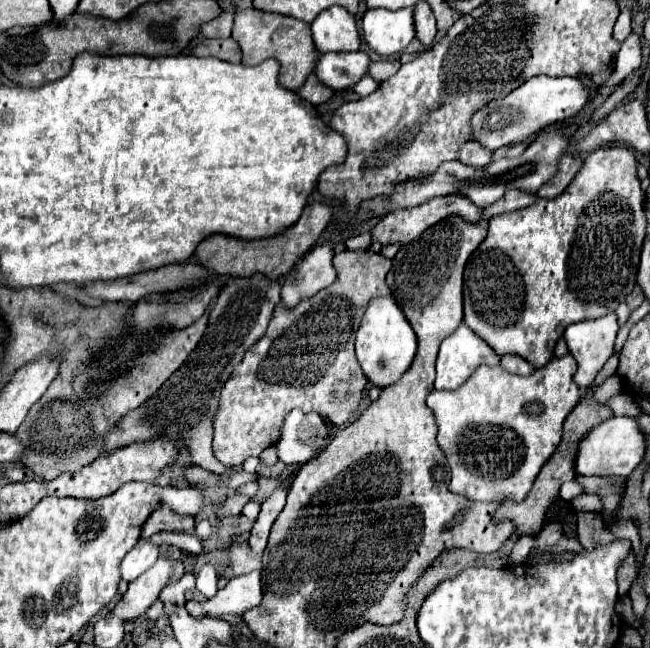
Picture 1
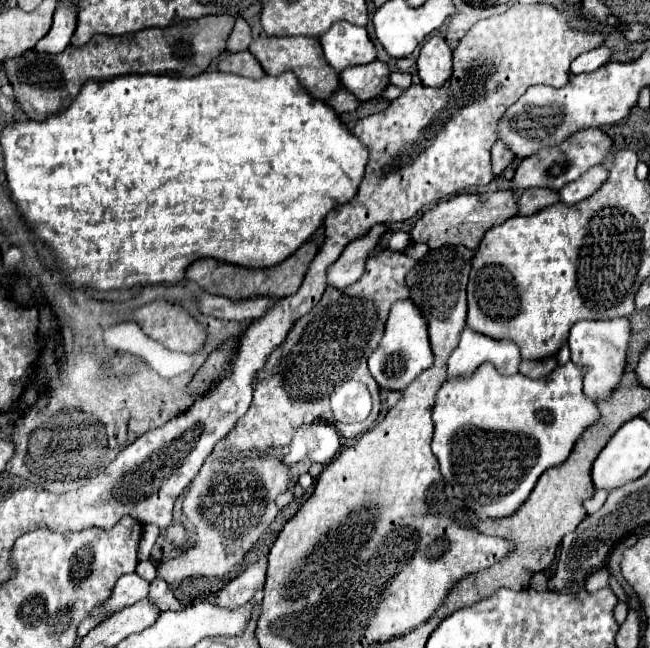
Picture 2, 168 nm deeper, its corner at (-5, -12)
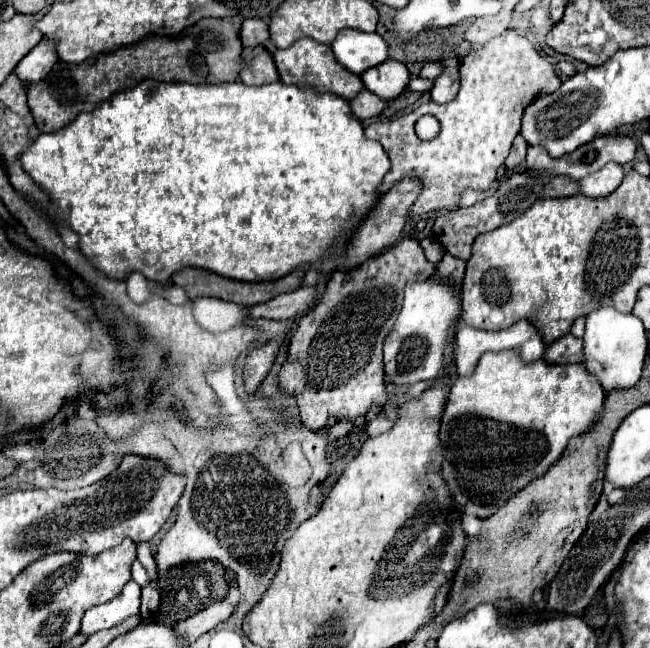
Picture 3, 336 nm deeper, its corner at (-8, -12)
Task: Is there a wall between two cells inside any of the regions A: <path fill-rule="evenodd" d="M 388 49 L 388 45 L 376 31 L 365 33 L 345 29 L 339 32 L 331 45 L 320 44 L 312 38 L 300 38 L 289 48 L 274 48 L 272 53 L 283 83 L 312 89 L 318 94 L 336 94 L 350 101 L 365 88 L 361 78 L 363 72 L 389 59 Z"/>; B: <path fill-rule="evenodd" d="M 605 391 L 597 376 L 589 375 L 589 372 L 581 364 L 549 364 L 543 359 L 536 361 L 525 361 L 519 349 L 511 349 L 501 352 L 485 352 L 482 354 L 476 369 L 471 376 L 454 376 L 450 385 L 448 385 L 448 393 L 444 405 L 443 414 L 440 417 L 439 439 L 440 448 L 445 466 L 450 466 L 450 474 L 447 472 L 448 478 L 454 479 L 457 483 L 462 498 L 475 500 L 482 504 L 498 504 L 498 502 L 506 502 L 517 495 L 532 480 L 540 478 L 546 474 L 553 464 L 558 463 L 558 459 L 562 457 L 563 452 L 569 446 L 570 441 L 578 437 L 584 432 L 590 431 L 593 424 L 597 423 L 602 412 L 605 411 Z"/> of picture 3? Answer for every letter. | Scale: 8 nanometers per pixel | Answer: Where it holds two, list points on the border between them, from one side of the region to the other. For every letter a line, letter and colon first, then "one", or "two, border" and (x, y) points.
A: two, border (331, 45), (333, 55), (337, 61), (343, 67), (360, 75)
B: one

